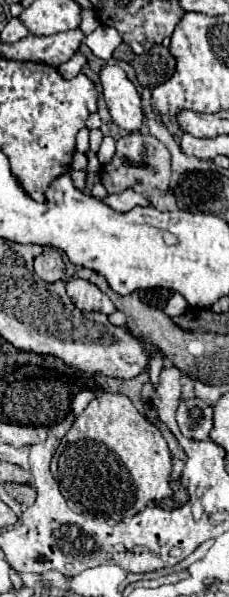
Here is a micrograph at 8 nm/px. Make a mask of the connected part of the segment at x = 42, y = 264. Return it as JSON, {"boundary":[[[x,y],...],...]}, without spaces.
{"boundary":[[[55,248],[43,250],[43,254],[35,258],[35,274],[45,282],[65,280],[65,264],[59,250]]]}

